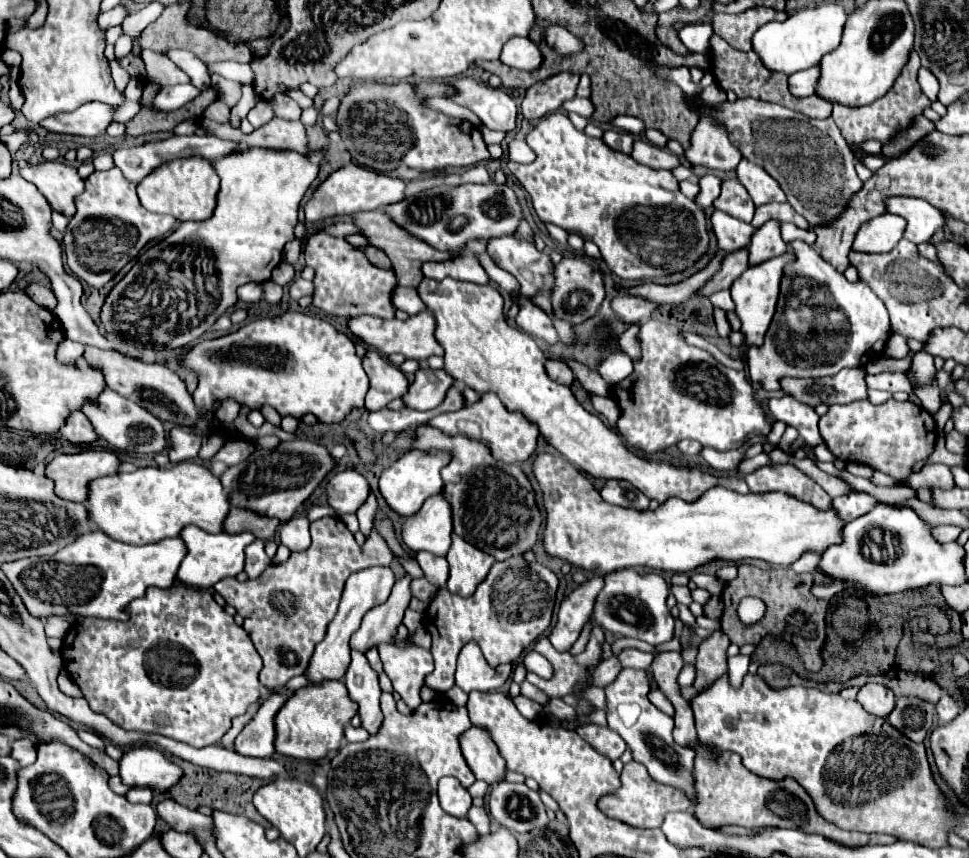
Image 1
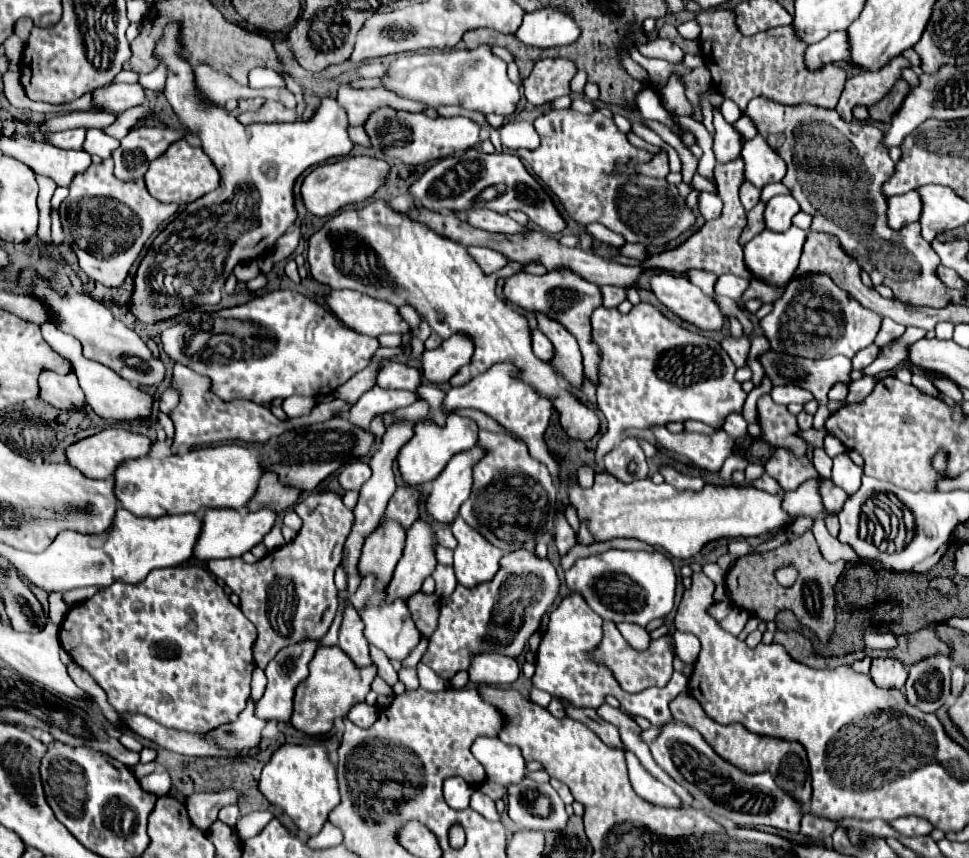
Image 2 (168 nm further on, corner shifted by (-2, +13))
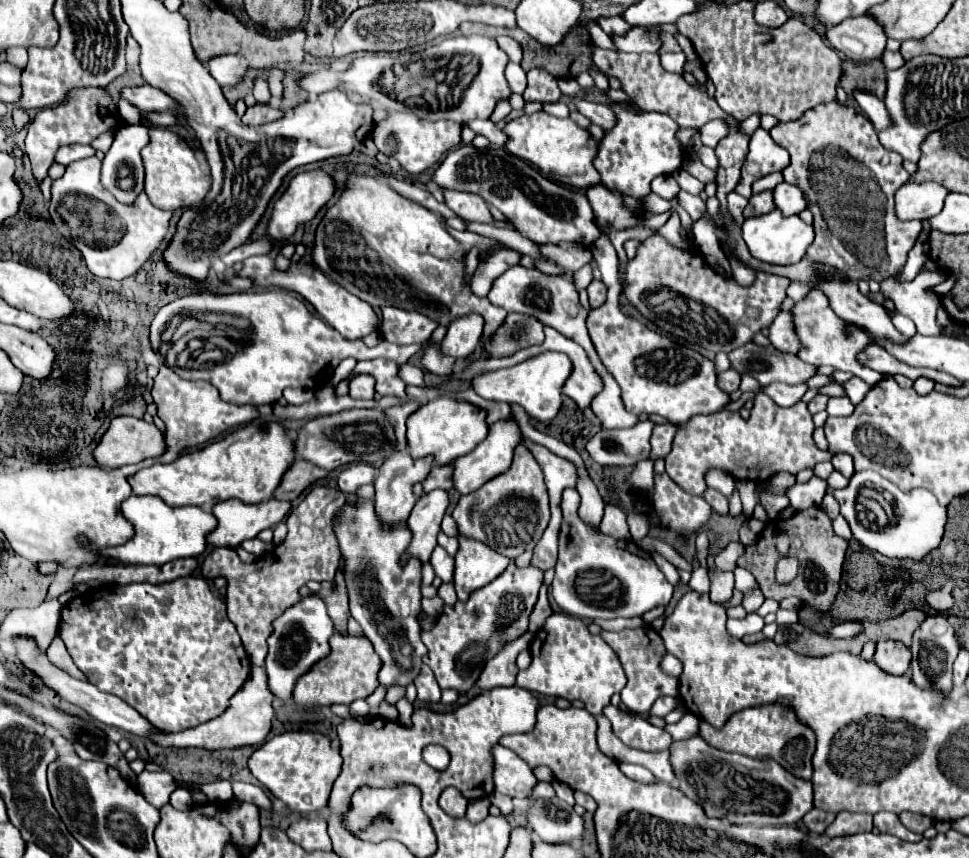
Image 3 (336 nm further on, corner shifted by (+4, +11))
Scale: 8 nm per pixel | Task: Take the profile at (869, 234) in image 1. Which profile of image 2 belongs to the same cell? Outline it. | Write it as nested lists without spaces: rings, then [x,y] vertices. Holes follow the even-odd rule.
[[[911,190],[901,196],[889,198],[889,226],[899,230],[909,222],[917,222],[923,210],[923,202],[919,192]]]

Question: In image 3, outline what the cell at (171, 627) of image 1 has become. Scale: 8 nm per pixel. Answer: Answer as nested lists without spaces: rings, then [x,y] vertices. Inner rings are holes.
[[[185,576],[185,578],[177,578],[173,582],[163,582],[163,584],[127,584],[127,586],[103,586],[91,592],[85,592],[77,598],[73,598],[71,602],[67,602],[61,610],[61,624],[59,624],[59,636],[67,646],[67,652],[71,654],[73,662],[77,664],[77,668],[89,678],[89,682],[93,682],[101,692],[119,696],[123,702],[131,704],[137,712],[143,712],[143,716],[147,716],[147,720],[151,720],[151,724],[155,724],[155,728],[163,730],[163,732],[183,732],[187,728],[195,728],[207,720],[213,720],[215,716],[221,716],[227,708],[229,708],[229,700],[231,696],[245,684],[249,672],[251,672],[251,662],[249,656],[245,654],[243,646],[241,646],[241,638],[235,630],[235,624],[227,618],[227,610],[225,610],[225,600],[219,598],[207,584],[207,580],[203,576]]]

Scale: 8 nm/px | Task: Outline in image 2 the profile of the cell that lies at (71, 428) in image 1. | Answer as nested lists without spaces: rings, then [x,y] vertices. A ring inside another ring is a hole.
[[[43,370],[39,376],[39,388],[41,388],[39,396],[57,408],[67,410],[69,406],[85,404],[85,396],[77,382],[75,372],[57,374],[51,370]]]

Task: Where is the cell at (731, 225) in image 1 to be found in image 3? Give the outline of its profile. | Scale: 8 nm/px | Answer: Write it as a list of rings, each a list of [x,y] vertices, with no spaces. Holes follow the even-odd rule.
[[[679,192],[679,204],[689,212],[689,216],[693,218],[693,220],[699,220],[705,212],[707,212],[707,208],[705,208],[705,202],[699,198],[699,196],[695,196],[695,194],[689,194],[689,192]]]

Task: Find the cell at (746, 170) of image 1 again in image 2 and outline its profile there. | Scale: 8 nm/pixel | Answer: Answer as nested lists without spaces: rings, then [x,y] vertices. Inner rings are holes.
[[[761,134],[743,144],[741,156],[745,158],[745,178],[757,188],[763,188],[769,182],[781,182],[785,176],[785,160],[767,144]]]

